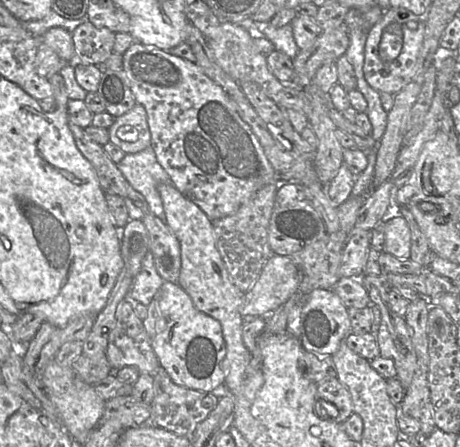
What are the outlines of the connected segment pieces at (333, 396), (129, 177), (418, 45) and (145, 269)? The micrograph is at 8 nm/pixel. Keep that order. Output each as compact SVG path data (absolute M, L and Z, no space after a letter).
M337 377L316 384L318 400L324 400L324 403L332 403L339 410L336 417L330 417L327 407L320 405L321 411L328 416L329 420L343 423L354 413L351 394Z
M151 146L133 153L125 154L116 164L129 184L145 198L149 212L164 220L164 208L157 186L172 183L169 175L157 161Z
M389 7L369 30L365 46L364 76L378 92L396 95L413 78L425 36L426 17L400 7Z
M147 253L142 260L140 272L133 277L127 299L147 306L155 297L164 280L158 274L153 256Z

